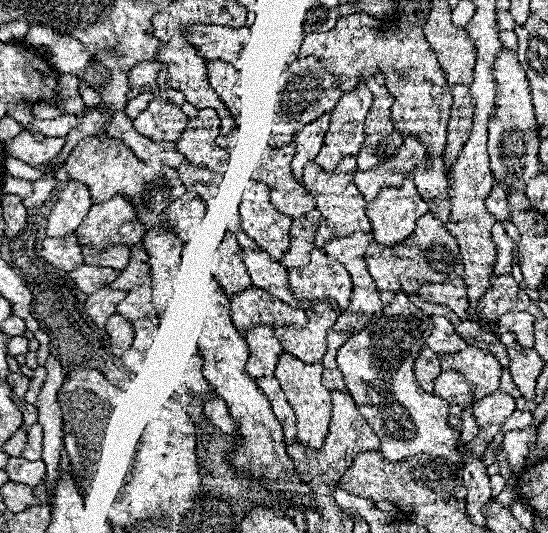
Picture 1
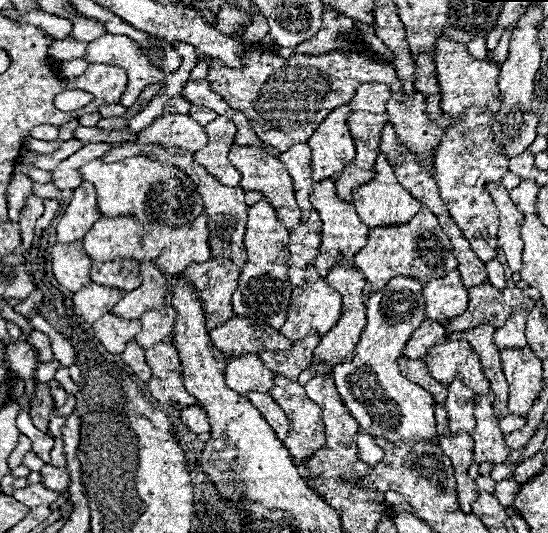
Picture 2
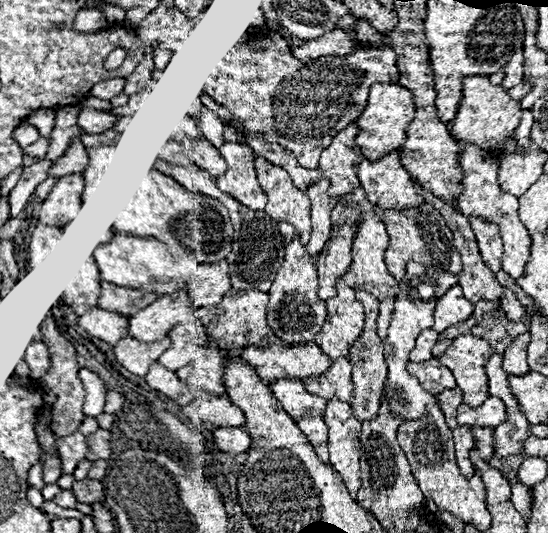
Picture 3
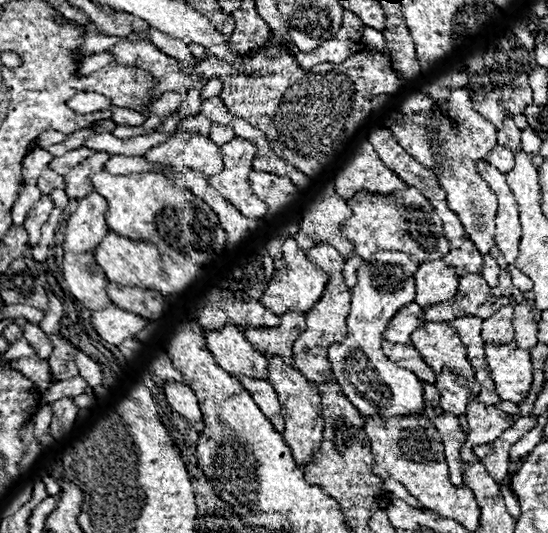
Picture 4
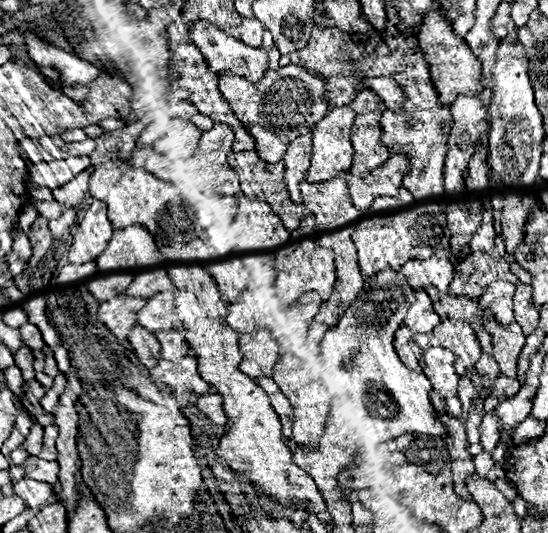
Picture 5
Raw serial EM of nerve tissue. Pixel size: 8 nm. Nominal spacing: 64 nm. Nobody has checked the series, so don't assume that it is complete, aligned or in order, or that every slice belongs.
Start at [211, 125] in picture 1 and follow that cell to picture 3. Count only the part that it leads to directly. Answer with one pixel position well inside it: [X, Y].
[242, 183]

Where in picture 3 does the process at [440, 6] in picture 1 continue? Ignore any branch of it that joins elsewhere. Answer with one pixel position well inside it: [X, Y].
[485, 119]

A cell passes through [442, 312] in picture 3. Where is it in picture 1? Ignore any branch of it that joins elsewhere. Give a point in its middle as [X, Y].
[453, 294]

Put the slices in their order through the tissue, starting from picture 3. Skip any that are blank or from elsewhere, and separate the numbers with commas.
3, 4, 2, 5, 1

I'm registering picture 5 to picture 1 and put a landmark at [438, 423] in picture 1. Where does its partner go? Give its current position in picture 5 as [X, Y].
[422, 400]

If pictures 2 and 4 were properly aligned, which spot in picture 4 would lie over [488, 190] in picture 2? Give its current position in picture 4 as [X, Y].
[480, 173]

